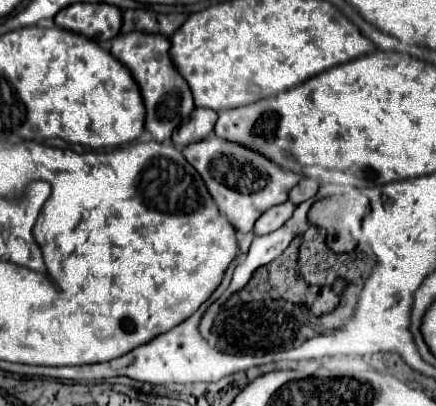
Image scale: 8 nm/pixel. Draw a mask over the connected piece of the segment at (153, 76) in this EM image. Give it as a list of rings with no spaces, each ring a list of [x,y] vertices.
[[[138,31],[120,33],[112,39],[110,53],[132,71],[132,77],[142,89],[146,105],[146,131],[150,131],[154,141],[168,141],[176,125],[180,125],[182,117],[188,117],[188,113],[194,109],[192,91],[170,59],[170,39],[164,35],[138,33]]]

